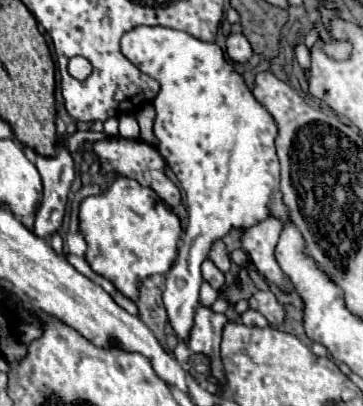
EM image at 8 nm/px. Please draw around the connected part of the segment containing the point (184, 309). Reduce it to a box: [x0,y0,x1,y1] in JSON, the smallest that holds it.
[121,26,287,342]

